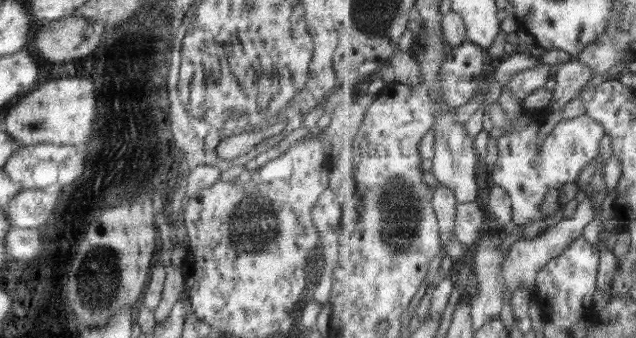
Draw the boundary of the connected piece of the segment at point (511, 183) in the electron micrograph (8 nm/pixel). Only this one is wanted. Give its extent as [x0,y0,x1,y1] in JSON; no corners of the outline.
[493,113,609,225]

